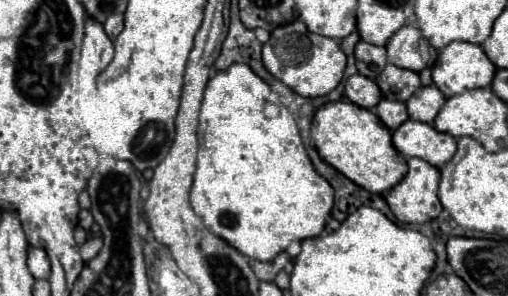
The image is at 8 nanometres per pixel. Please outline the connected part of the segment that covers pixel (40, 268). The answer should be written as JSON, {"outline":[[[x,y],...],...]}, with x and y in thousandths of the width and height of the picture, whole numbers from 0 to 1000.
{"outline":[[[55,834],[55,909],[59,909],[59,922],[71,943],[94,936],[94,922],[98,922],[98,882],[94,882],[94,861],[91,861],[87,841]]]}

